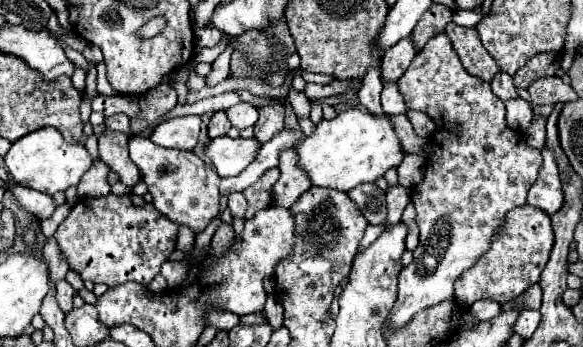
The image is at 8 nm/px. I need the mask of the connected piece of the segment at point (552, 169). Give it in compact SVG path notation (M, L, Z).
M544 148L542 158L544 158L542 172L538 172L538 180L528 192L528 204L542 208L546 214L552 216L554 212L558 212L558 208L562 208L564 194L562 194L562 184L560 184L560 174L554 154L548 148Z

